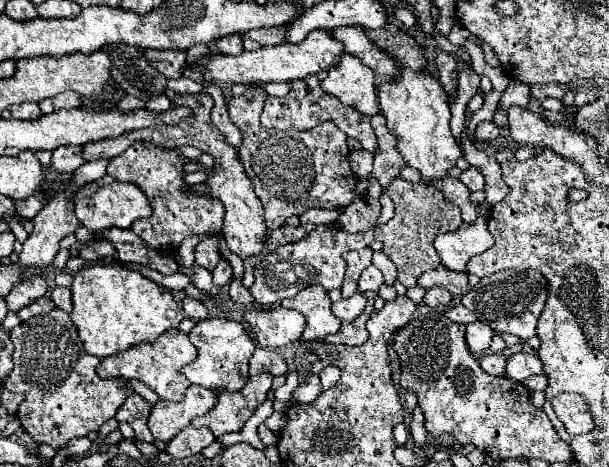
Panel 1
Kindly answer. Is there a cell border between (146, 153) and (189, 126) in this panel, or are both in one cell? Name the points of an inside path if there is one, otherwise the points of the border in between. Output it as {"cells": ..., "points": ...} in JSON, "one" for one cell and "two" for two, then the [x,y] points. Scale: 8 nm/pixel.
{"cells":"two","points":[[110,160],[125,152],[136,141],[150,142],[161,148],[176,149]]}

